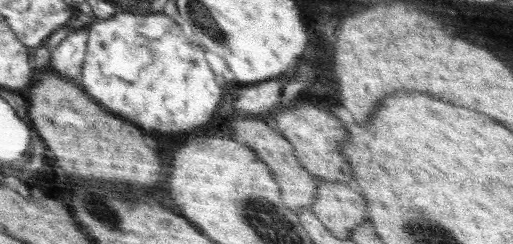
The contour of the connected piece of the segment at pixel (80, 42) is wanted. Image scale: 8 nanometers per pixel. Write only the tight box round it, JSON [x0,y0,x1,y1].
[50,30,89,84]

